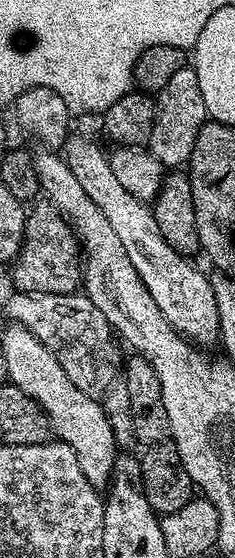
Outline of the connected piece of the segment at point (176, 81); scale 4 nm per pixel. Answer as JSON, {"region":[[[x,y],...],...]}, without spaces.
{"region":[[[183,65],[169,79],[165,88],[157,91],[155,98],[155,119],[149,143],[149,152],[164,168],[183,168],[190,163],[193,144],[197,144],[197,136],[204,122],[208,121],[205,108],[205,96],[201,96],[201,88],[197,84],[197,72],[190,65]]]}

